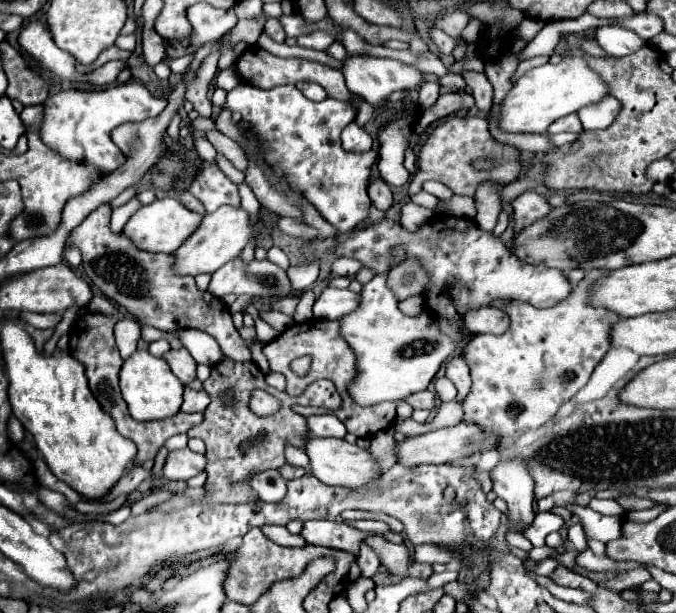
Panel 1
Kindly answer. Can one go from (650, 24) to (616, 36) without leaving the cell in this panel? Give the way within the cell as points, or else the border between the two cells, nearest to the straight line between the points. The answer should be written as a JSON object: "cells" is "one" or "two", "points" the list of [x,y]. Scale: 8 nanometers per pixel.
{"cells":"two","points":[[616,24],[627,29],[632,29],[635,33],[639,34],[639,37],[648,40]]}

